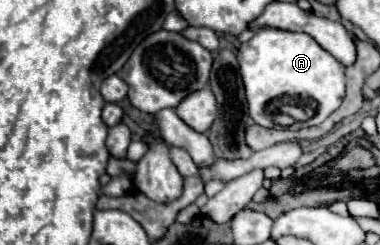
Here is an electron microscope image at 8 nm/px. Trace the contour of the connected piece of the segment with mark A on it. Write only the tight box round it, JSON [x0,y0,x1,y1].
[238,27,344,127]

